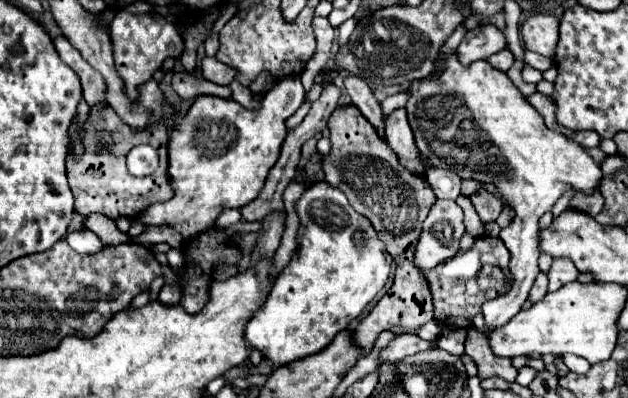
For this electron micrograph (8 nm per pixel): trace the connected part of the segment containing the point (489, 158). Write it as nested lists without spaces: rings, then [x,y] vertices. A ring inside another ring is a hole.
[[[457,52],[439,54],[435,70],[427,78],[411,82],[407,116],[417,148],[431,166],[457,172],[461,178],[493,182],[517,212],[517,218],[499,234],[511,252],[511,290],[483,304],[487,328],[503,326],[521,310],[539,274],[539,218],[549,212],[569,188],[593,192],[601,182],[599,164],[593,162],[583,146],[549,130],[541,114],[529,106],[505,72],[493,70],[487,60],[463,66],[457,60]]]

